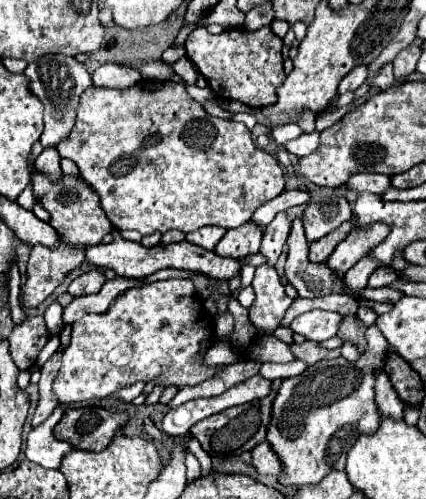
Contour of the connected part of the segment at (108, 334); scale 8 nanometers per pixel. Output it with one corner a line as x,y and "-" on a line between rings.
168,278
168,280
160,280
160,282
152,282
148,286
142,286
142,288
130,288
128,292
120,294
112,304
110,308
104,312
104,314
88,314
88,316
82,316
80,320
76,320
72,324
72,338
70,338
70,344
62,356
62,368
54,380
54,394
58,396
60,402
84,402
84,400
92,400
92,398
104,398
120,388
126,388
138,380
144,380
144,382
150,382
152,378
156,380
156,384
164,384
164,386
170,386
170,384
176,384
178,388
182,386
194,386
210,376
214,376
216,370
220,368
204,368
202,366
202,356
198,356
198,350
200,350
200,342
210,338
210,314
200,308
200,304
196,304
196,288
192,284
192,280
176,280
176,278

